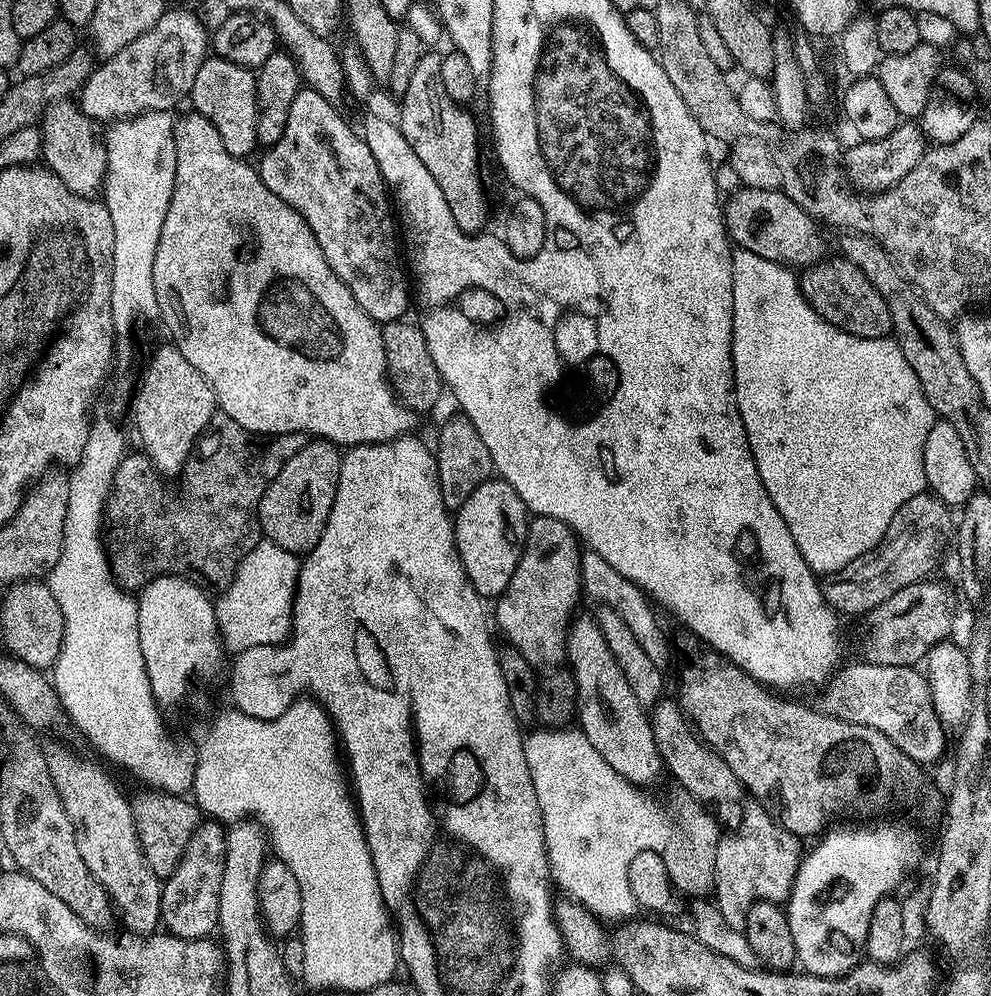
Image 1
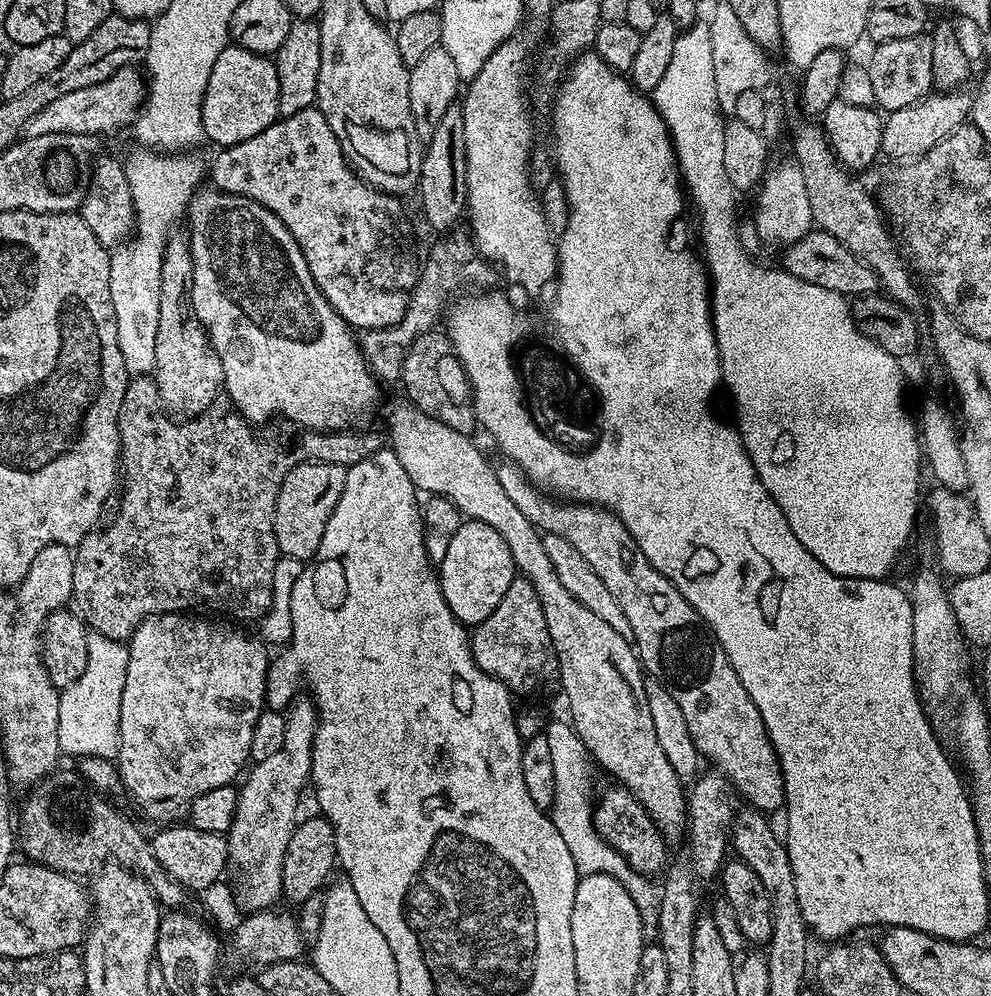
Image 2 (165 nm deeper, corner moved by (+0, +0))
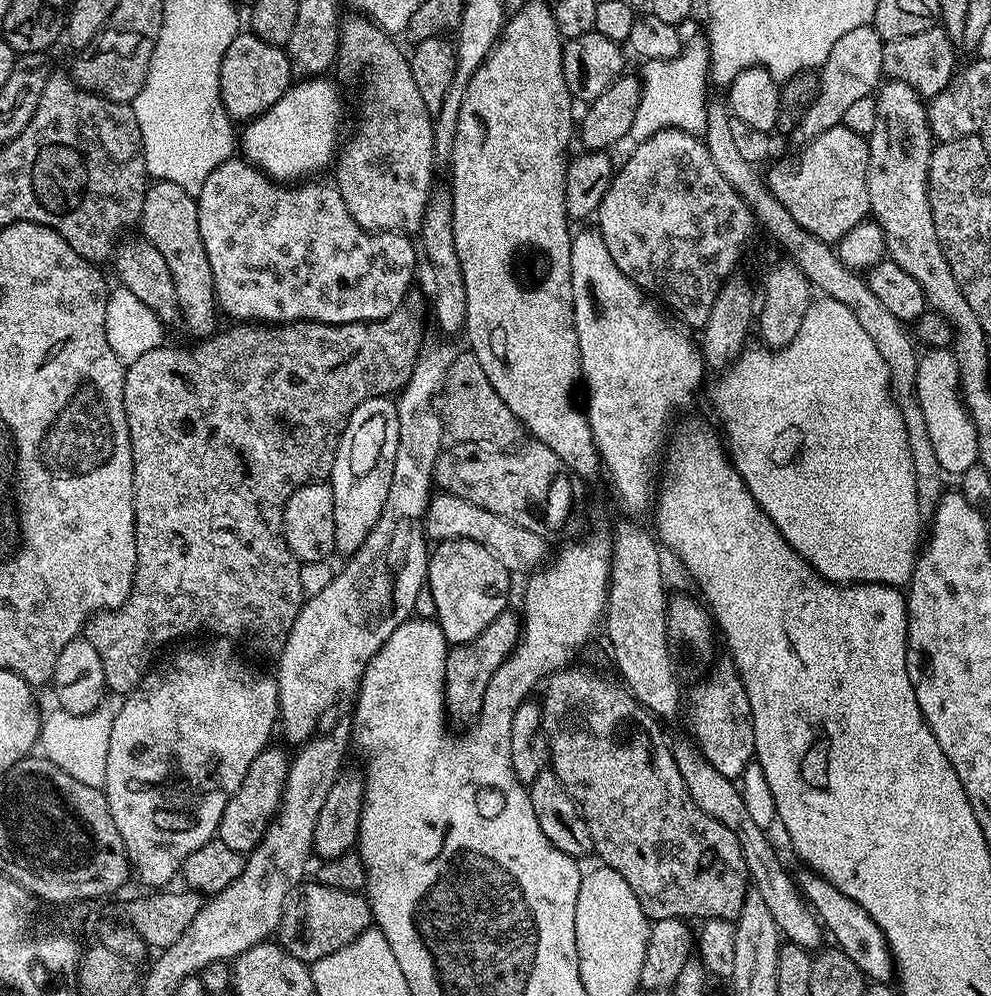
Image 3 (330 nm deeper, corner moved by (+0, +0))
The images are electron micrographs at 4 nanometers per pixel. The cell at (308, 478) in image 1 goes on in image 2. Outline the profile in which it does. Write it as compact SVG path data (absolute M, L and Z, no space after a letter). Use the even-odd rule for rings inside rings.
M306 460L286 474L282 490L278 490L274 514L274 534L283 555L305 562L316 555L318 546L322 546L322 534L326 534L326 522L330 522L330 514L334 514L338 498L342 498L347 473L347 468L337 464Z

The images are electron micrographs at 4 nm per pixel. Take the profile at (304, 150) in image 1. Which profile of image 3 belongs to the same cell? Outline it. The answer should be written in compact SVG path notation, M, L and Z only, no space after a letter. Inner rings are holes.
M233 158L222 162L196 195L198 206L198 230L202 234L202 246L206 246L206 258L210 258L210 274L214 278L214 290L216 291L216 307L221 313L229 316L232 322L259 322L265 326L279 326L292 324L296 320L313 320L323 324L353 324L363 320L381 320L390 314L394 314L405 303L404 295L408 292L408 286L412 280L412 270L418 260L418 248L412 244L407 235L402 232L369 232L360 228L358 222L350 216L342 194L336 188L335 183L312 184L316 182L300 182L295 186L289 186L284 182L270 180L265 172L249 164L243 158Z

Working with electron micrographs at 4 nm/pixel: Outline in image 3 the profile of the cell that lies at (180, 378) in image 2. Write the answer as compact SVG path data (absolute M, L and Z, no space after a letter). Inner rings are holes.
M157 180L149 183L144 201L142 202L142 214L139 227L144 228L143 239L148 240L162 254L166 267L170 270L170 278L174 278L174 294L178 298L180 307L180 320L196 338L208 338L217 331L216 316L216 291L214 290L214 278L210 274L210 258L206 258L206 246L202 246L202 234L198 230L198 206L195 196L191 196L182 186L174 186L174 182Z

